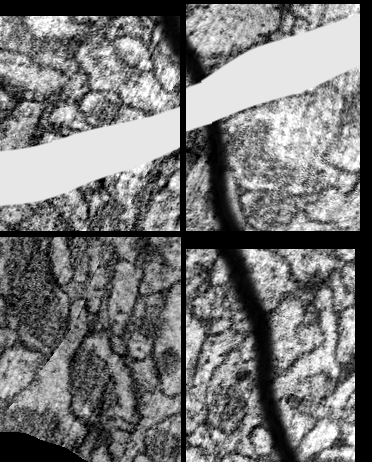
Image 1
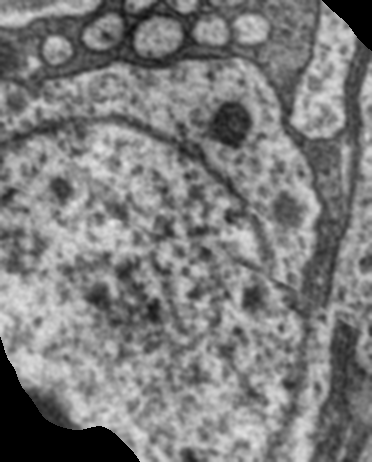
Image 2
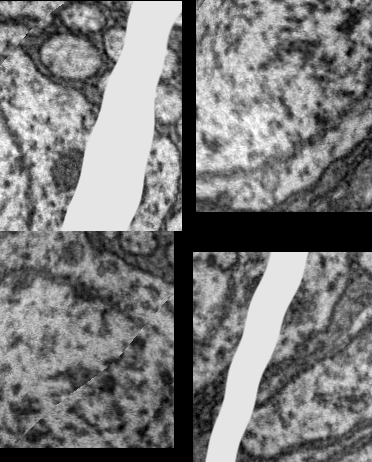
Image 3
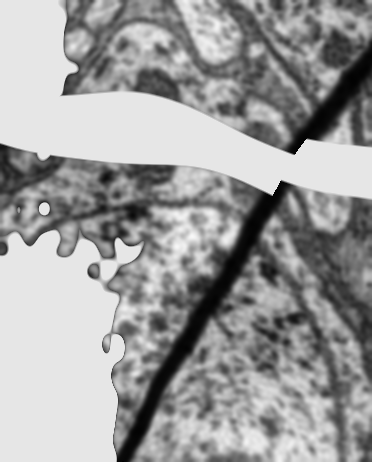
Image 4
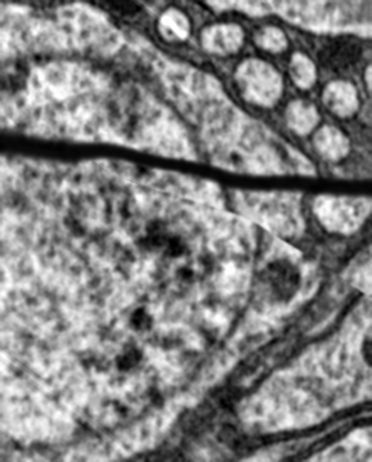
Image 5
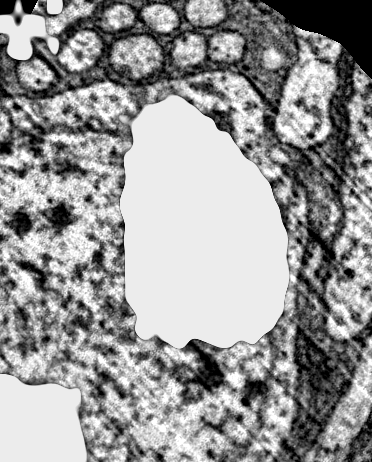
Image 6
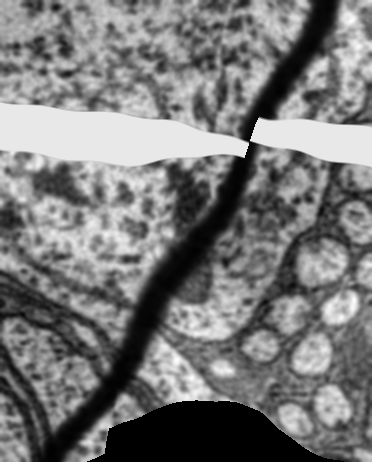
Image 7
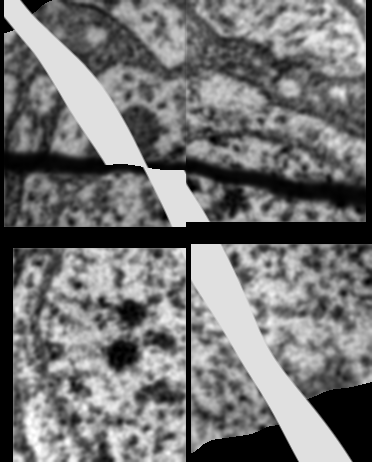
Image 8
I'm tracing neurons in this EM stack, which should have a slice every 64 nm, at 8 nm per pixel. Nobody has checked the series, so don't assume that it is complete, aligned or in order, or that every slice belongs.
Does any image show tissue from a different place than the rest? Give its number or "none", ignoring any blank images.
1

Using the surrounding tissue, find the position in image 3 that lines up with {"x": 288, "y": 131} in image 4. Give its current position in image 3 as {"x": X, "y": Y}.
{"x": 313, "y": 329}

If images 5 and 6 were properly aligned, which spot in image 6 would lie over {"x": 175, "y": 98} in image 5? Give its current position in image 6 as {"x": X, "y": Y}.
{"x": 84, "y": 123}

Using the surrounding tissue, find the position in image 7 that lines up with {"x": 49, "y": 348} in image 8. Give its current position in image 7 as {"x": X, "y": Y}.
{"x": 325, "y": 57}

